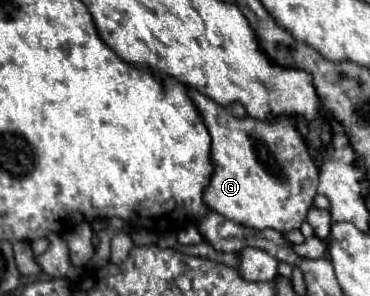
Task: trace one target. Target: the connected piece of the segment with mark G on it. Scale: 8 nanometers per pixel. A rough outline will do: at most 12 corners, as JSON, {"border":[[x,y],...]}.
{"border":[[198,90],[214,172],[204,204],[300,228],[318,168],[288,116],[236,118]]}

